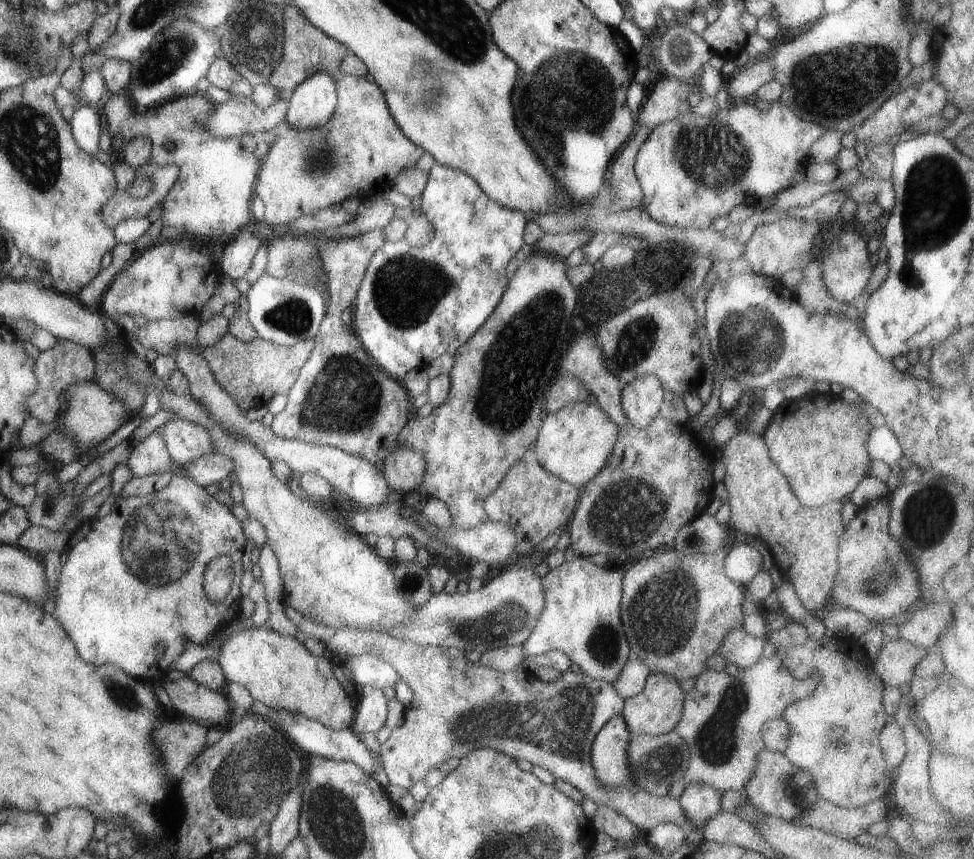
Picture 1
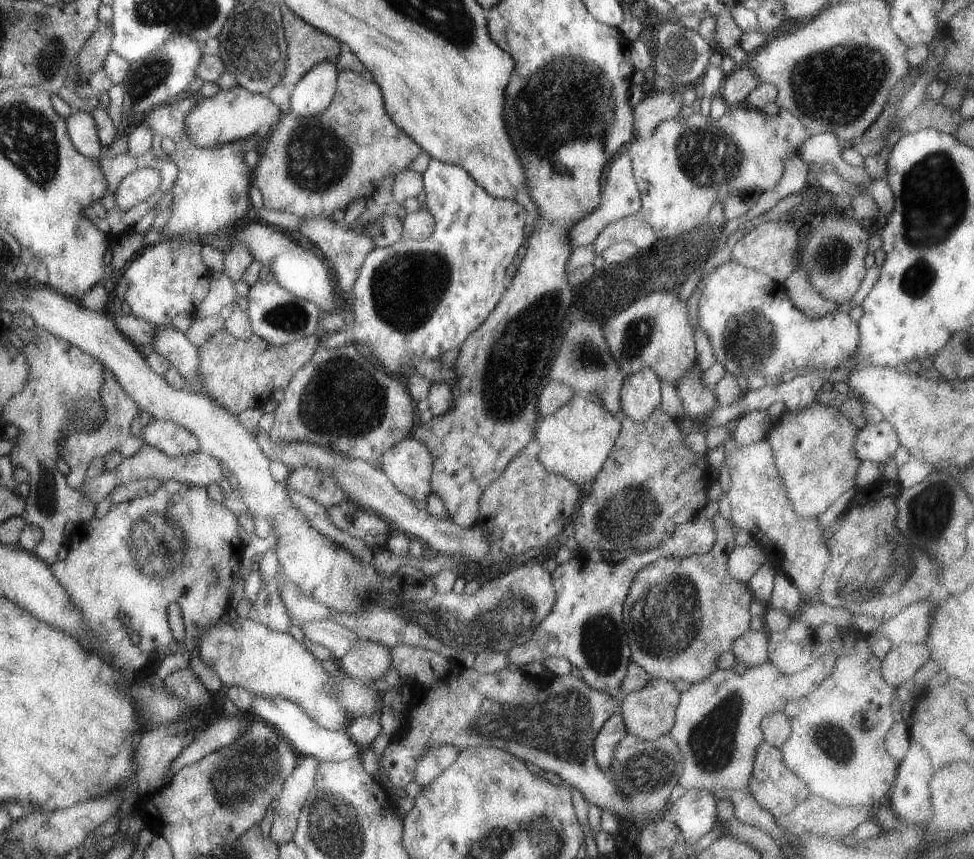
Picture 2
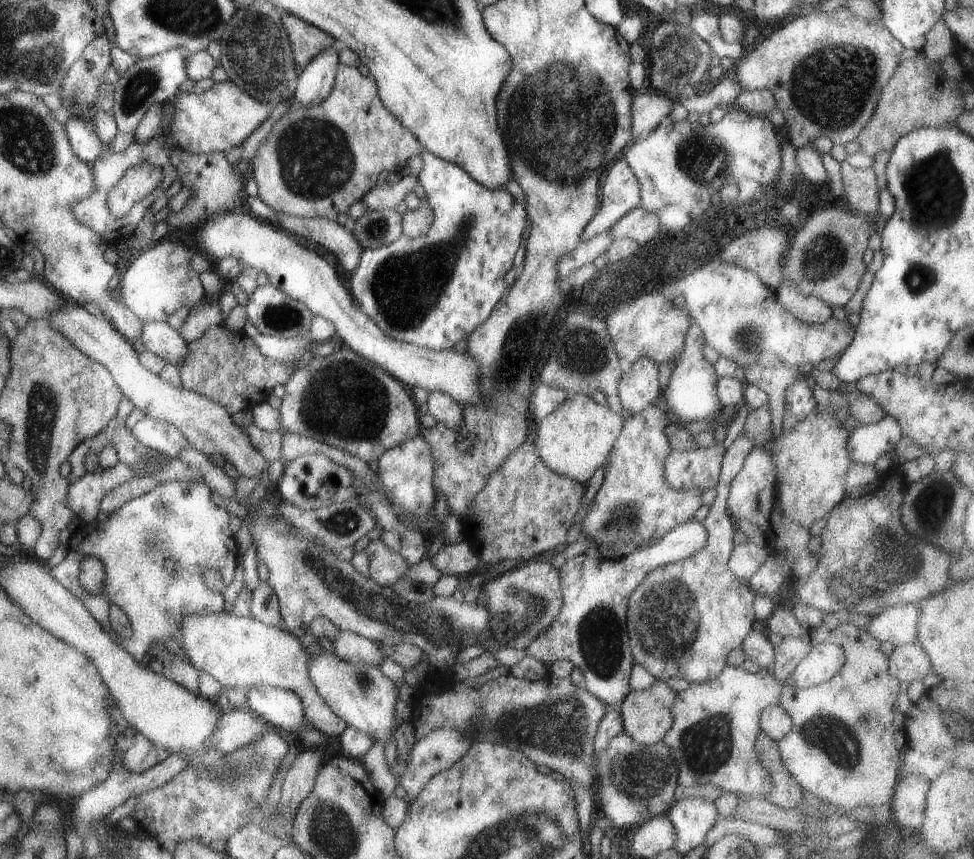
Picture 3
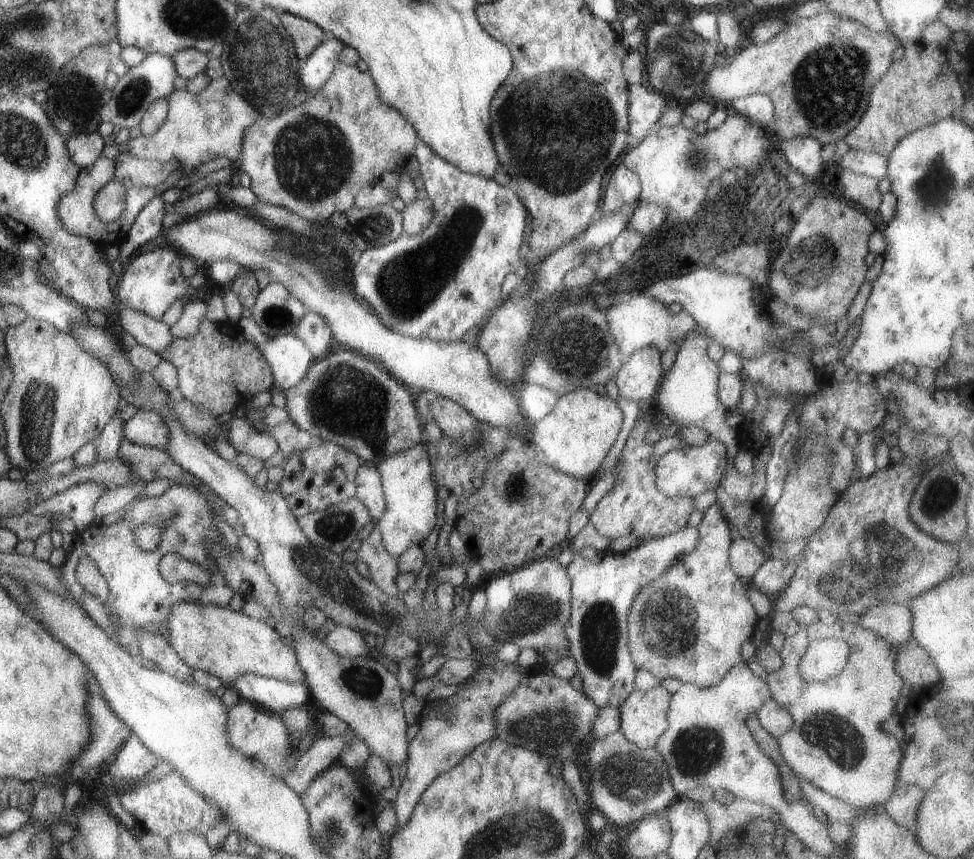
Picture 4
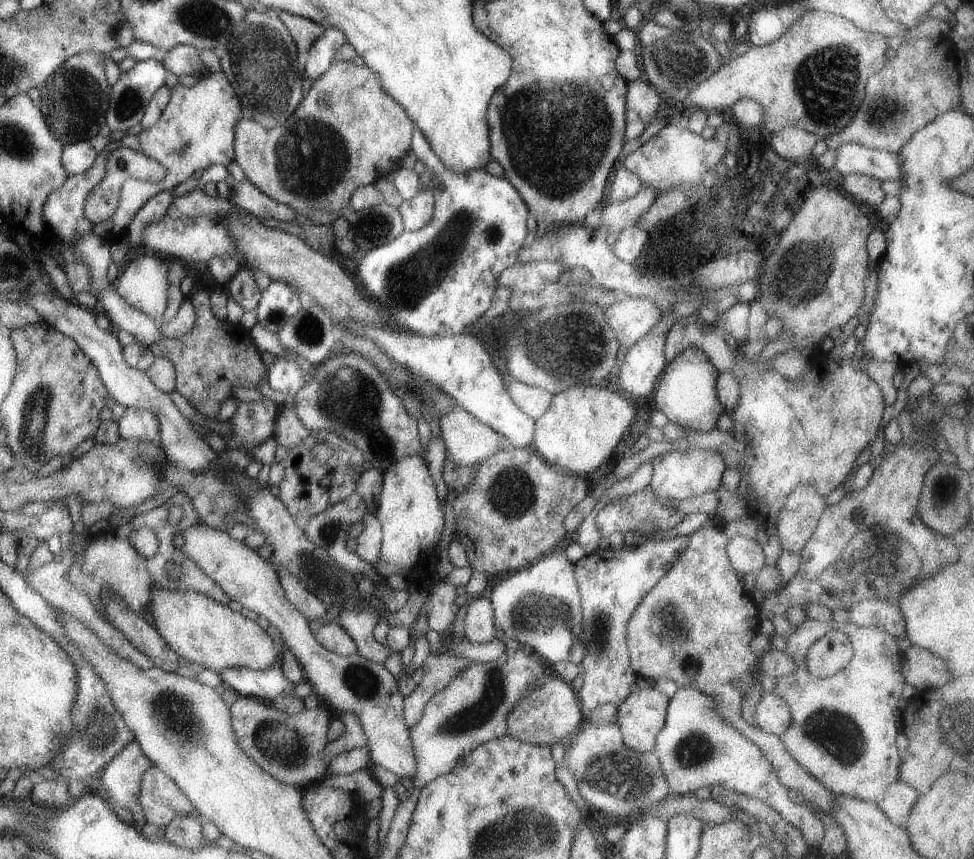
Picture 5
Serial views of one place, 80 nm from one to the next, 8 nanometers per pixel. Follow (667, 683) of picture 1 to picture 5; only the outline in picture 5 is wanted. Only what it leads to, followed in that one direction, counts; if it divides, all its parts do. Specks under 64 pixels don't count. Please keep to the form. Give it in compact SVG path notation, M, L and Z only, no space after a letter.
M653 687L634 688L616 709L616 725L621 734L623 746L641 754L651 751L657 734L665 724L667 704L668 698Z

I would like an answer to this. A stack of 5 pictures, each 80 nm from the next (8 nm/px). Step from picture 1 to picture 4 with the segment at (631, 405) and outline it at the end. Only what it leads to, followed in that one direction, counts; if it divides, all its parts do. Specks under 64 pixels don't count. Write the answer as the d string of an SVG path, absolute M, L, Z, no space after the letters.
M653 346L635 350L619 366L613 381L622 399L644 406L659 387L662 376L660 353Z

